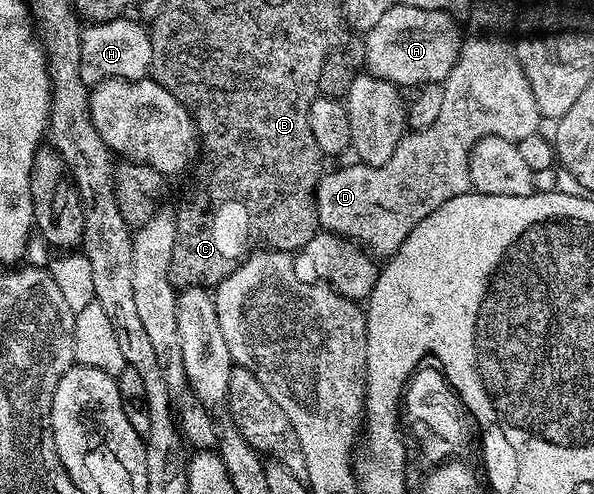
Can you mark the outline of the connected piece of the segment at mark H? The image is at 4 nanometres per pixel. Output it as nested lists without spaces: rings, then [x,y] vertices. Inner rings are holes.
[[[116,17],[92,22],[82,28],[81,80],[88,85],[103,83],[106,79],[145,79],[151,70],[153,45],[151,33],[135,19]]]

